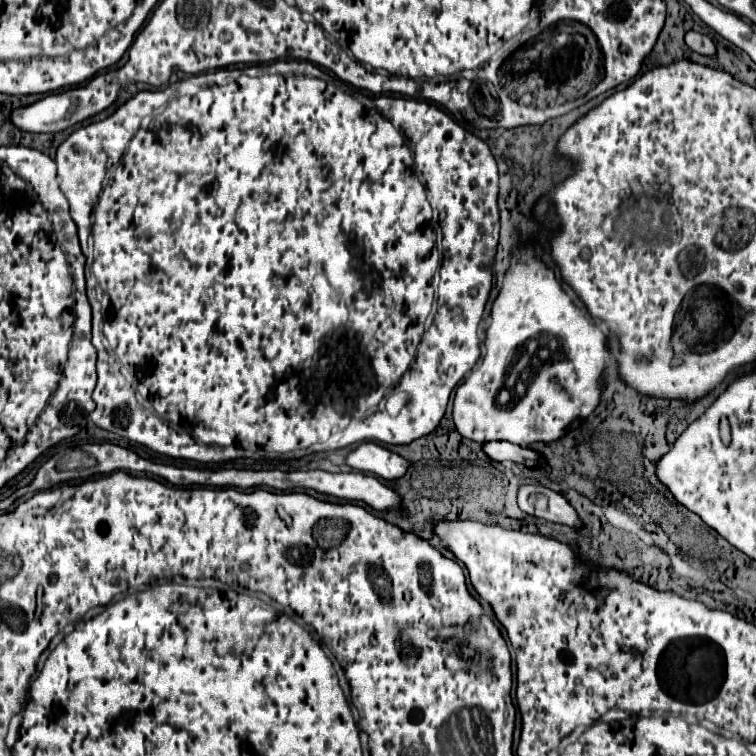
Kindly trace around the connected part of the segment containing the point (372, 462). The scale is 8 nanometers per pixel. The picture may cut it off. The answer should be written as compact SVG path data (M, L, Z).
M363 442L357 446L347 456L347 464L355 470L371 472L383 480L397 480L409 468L409 462L405 458L375 442Z

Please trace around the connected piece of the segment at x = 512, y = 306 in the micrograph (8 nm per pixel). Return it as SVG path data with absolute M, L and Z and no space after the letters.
M525 244L525 246L519 246L519 248L515 248L511 252L511 262L509 262L509 268L507 268L503 286L501 286L497 298L491 304L491 324L485 330L485 356L483 356L481 364L467 376L467 380L455 392L453 422L455 422L457 430L459 430L459 434L463 438L473 440L473 442L485 444L485 442L493 442L493 440L507 440L507 442L517 444L517 446L529 446L529 444L535 444L535 442L555 442L555 440L563 438L563 434L567 434L565 428L569 428L575 420L585 420L599 406L601 392L603 392L601 376L605 372L607 354L609 354L609 350L607 349L607 335L609 331L603 328L603 323L600 320L592 319L577 304L574 304L572 297L569 294L565 294L565 290L557 282L555 272L549 266L545 266L545 262L541 260L541 256L543 256L543 252L535 244Z

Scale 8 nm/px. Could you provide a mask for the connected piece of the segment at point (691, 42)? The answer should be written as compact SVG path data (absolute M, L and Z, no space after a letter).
M687 32L685 34L685 42L687 42L687 46L693 50L693 52L697 52L697 54L703 54L703 56L715 56L715 44L713 44L713 40L709 38L709 36L705 36L705 34L699 34L699 32Z

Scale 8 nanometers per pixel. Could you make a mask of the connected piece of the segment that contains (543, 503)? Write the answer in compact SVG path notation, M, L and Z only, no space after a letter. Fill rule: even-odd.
M521 484L517 492L517 502L525 514L545 518L557 524L567 524L573 528L581 526L577 512L563 498L563 494L557 494L541 484Z

